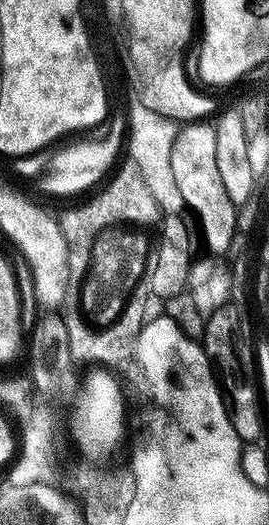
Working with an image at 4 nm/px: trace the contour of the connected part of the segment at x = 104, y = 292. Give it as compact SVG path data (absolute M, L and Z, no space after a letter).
M125 225L114 226L101 232L88 248L89 268L79 283L79 304L85 319L98 328L105 328L120 317L136 283L150 266L149 239L141 231Z

